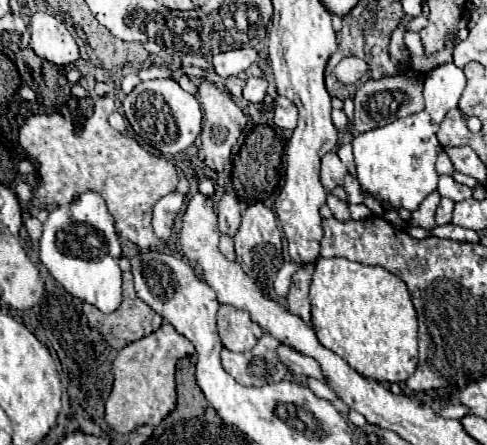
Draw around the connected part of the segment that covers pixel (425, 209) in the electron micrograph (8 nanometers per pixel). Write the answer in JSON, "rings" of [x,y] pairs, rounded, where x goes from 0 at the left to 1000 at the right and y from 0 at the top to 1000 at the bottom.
{"rings":[[[897,427],[885,431],[885,436],[864,454],[860,472],[848,476],[848,490],[844,490],[840,503],[848,503],[848,508],[864,508],[864,512],[889,512],[889,508],[893,508],[893,499],[889,499],[889,481],[893,481],[893,467],[897,467],[901,449],[906,449],[901,431],[897,431]]]}

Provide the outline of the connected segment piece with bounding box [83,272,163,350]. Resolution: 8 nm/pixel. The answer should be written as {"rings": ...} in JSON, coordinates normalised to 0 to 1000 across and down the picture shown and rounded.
{"rings":[[[253,611],[253,683],[236,701],[211,706],[187,683],[170,683],[170,701],[183,715],[183,728],[195,733],[211,751],[216,769],[224,778],[232,778],[236,787],[248,787],[253,778],[306,755],[314,742],[326,737],[335,726],[331,710],[318,706],[306,688],[298,688],[298,679],[290,679],[290,670],[281,670],[281,661],[273,652],[273,616],[269,611]]]}

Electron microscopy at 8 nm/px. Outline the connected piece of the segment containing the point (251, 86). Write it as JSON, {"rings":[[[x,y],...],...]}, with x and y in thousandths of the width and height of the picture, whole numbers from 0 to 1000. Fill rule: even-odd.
{"rings":[[[511,175],[507,180],[507,193],[499,198],[499,220],[511,225],[511,229],[536,229],[540,216],[548,207],[548,180],[544,175]]]}

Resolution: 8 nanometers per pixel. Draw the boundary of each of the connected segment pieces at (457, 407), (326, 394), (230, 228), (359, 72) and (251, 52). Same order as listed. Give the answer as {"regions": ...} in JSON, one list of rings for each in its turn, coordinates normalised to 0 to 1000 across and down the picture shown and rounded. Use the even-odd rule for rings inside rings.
{"regions":[[[[922,908],[910,921],[901,921],[901,930],[914,935],[914,939],[938,939],[938,944],[947,944],[951,935],[967,930],[967,921],[959,912],[951,912],[951,908]]],[[[630,849],[630,867],[655,890],[655,894],[667,894],[667,899],[688,899],[692,885],[659,854],[647,854],[647,849]]],[[[458,436],[458,445],[446,458],[446,485],[450,485],[450,517],[458,526],[483,530],[487,508],[495,499],[495,467],[483,436]]],[[[717,126],[717,130],[704,130],[704,135],[692,144],[688,166],[692,166],[692,180],[696,180],[696,184],[704,184],[704,189],[725,189],[725,184],[733,184],[733,180],[749,166],[749,157],[754,157],[754,148],[749,148],[745,135]]],[[[491,108],[491,112],[470,112],[437,126],[437,153],[454,175],[483,171],[520,144],[528,144],[532,112],[524,108]]]]}

